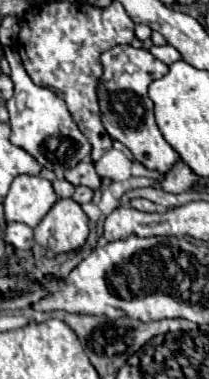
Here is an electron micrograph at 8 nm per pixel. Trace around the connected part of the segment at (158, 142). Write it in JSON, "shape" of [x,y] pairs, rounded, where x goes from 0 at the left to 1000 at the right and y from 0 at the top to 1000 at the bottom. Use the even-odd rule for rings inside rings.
{"shape":[[[569,116],[502,132],[474,148],[474,164],[493,174],[493,201],[464,227],[464,259],[502,343],[541,369],[589,375],[694,443],[751,449],[761,459],[809,454],[856,422],[856,406],[761,348],[732,311],[732,269],[703,248],[713,222],[742,206],[780,206],[809,190],[809,174],[751,158],[713,132],[636,127],[627,116]]]}

